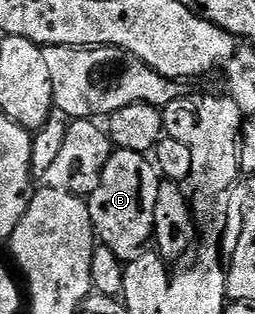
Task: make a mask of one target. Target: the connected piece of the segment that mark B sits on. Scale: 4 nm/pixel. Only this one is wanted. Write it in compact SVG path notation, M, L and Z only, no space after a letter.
M116 149L102 171L98 187L87 198L92 228L99 244L110 247L122 262L130 262L145 252L147 245L144 244L153 240L154 207L161 180L155 164L145 154Z

